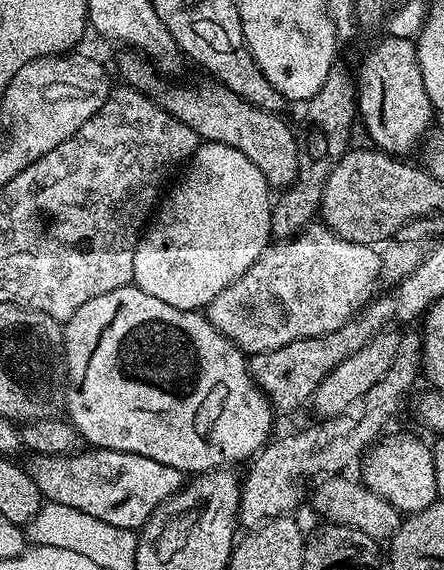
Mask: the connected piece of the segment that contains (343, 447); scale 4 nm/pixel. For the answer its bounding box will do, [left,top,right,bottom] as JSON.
[237,331,422,531]

